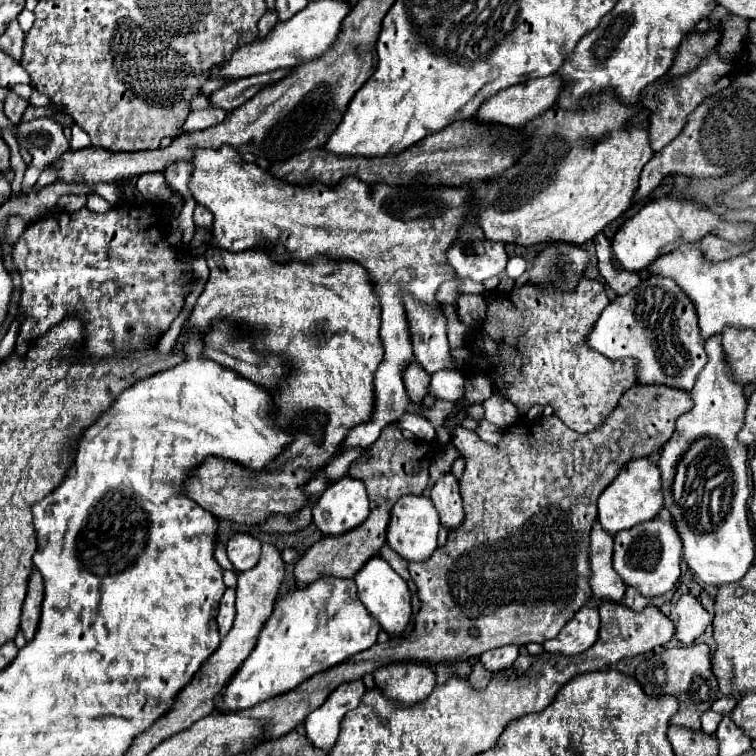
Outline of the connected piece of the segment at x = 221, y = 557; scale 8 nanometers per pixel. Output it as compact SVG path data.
M218 540L215 543L214 557L223 569L237 573L237 570L232 566L232 564L228 560L226 549Z

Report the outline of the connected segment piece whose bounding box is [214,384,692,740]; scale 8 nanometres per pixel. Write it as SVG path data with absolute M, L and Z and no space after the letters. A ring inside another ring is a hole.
M634 384L628 388L612 414L592 432L578 434L570 430L556 414L538 416L538 418L520 418L516 424L502 430L502 440L498 444L486 444L472 430L462 426L454 428L452 444L466 458L464 474L460 476L460 494L464 502L464 520L458 528L448 532L444 546L436 548L434 554L424 562L410 562L408 570L412 580L418 586L420 612L416 618L416 628L408 636L392 636L384 644L374 644L368 650L352 656L346 662L332 666L326 672L320 672L304 680L298 688L268 698L246 710L222 710L214 708L214 714L236 714L256 720L270 720L264 736L268 740L280 738L292 732L304 722L308 710L314 710L324 702L324 698L340 684L362 678L364 674L374 672L376 668L402 662L430 662L440 660L466 660L480 656L486 650L504 646L504 644L528 644L544 642L556 638L562 626L592 598L590 588L590 530L596 522L596 500L606 490L606 486L616 478L620 468L632 458L650 456L658 452L674 432L674 422L680 414L692 408L690 394L684 390L668 386L642 386Z

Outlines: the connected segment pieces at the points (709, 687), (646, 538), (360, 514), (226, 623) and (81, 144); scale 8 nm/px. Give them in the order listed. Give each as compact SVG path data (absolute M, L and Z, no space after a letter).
M692 644L682 648L664 648L658 652L648 652L636 668L636 680L650 696L664 696L664 694L676 696L680 702L680 708L670 722L690 730L700 730L702 712L710 710L710 706L720 696L718 680L712 674L710 648L706 644Z
M660 516L652 518L650 522L642 522L632 530L622 530L614 536L614 568L628 586L636 588L648 600L676 588L682 574L680 554L682 542L678 532L674 530L670 520L664 520Z
M344 476L322 494L314 508L314 524L326 536L340 536L360 526L368 514L370 506L364 482Z
M226 588L222 602L220 602L220 614L218 614L218 626L220 626L220 636L226 636L228 630L232 628L236 610L234 610L234 598L236 598L236 590L234 588Z
M72 126L72 138L70 138L70 146L72 146L74 150L80 150L80 148L86 148L88 144L90 144L88 134L84 134L84 132L80 130L80 126Z

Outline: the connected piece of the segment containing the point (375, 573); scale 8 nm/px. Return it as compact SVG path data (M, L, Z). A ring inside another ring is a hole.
M374 556L370 558L354 576L354 582L358 586L358 598L360 602L366 606L366 610L380 622L380 626L388 632L388 634L400 634L404 632L404 628L408 626L410 614L412 614L412 602L410 602L410 590L406 586L406 582L390 568L390 564L380 558Z

